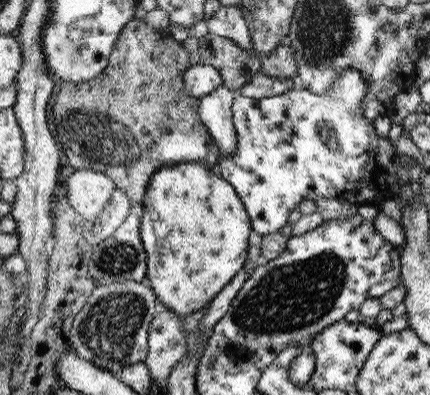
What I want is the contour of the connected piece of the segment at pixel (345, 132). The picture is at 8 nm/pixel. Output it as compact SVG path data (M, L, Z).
M346 69L341 72L341 75L337 75L337 79L334 80L334 85L330 86L327 93L321 93L321 95L315 95L314 92L310 92L309 89L304 87L294 87L288 92L282 93L282 95L276 95L275 97L264 97L263 99L253 99L248 97L236 97L234 99L234 105L232 105L232 122L234 122L234 128L236 128L236 136L238 136L238 143L236 143L236 151L226 157L226 155L219 155L217 173L221 179L228 180L237 190L237 194L242 198L242 203L246 204L246 211L249 212L250 218L253 219L254 233L265 236L278 232L282 229L288 217L290 217L291 211L298 208L298 203L304 201L304 199L338 199L342 202L348 202L349 204L361 204L361 203L375 203L379 204L386 199L395 198L390 190L390 187L396 183L396 176L398 171L403 167L403 154L398 153L396 146L394 146L386 135L376 133L376 127L370 120L364 118L363 100L369 94L368 78L357 71L357 69Z

